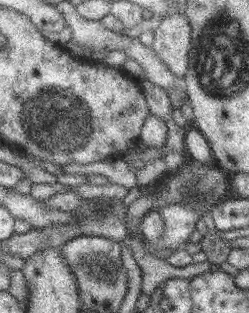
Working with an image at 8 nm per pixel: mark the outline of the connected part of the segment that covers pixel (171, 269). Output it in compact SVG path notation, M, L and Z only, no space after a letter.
M132 234L126 243L131 250L131 257L142 271L142 282L140 289L142 293L148 295L153 293L153 290L162 282L169 278L186 278L189 279L200 273L209 271L211 263L201 262L189 264L183 267L175 267L167 264L166 260L157 259L155 256L146 252L145 241L140 234Z

